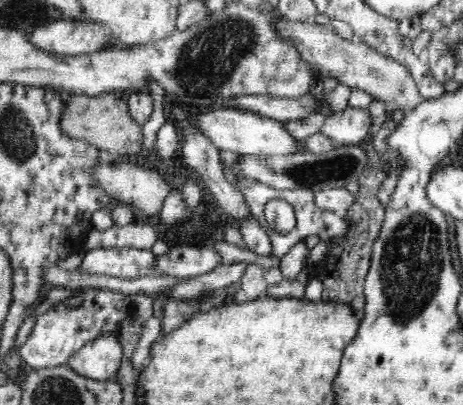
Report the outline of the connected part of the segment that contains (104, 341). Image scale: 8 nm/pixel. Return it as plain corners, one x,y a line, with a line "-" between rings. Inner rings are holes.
106,332
83,344
70,357
67,365
90,379
114,380
122,357
122,346
117,333

